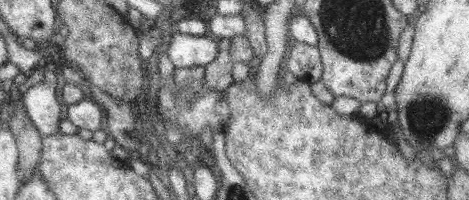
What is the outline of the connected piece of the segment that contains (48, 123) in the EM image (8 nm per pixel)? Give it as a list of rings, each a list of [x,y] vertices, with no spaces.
[[[56,81],[36,83],[24,93],[23,101],[30,119],[43,135],[50,136],[58,132],[62,106],[56,98]]]

